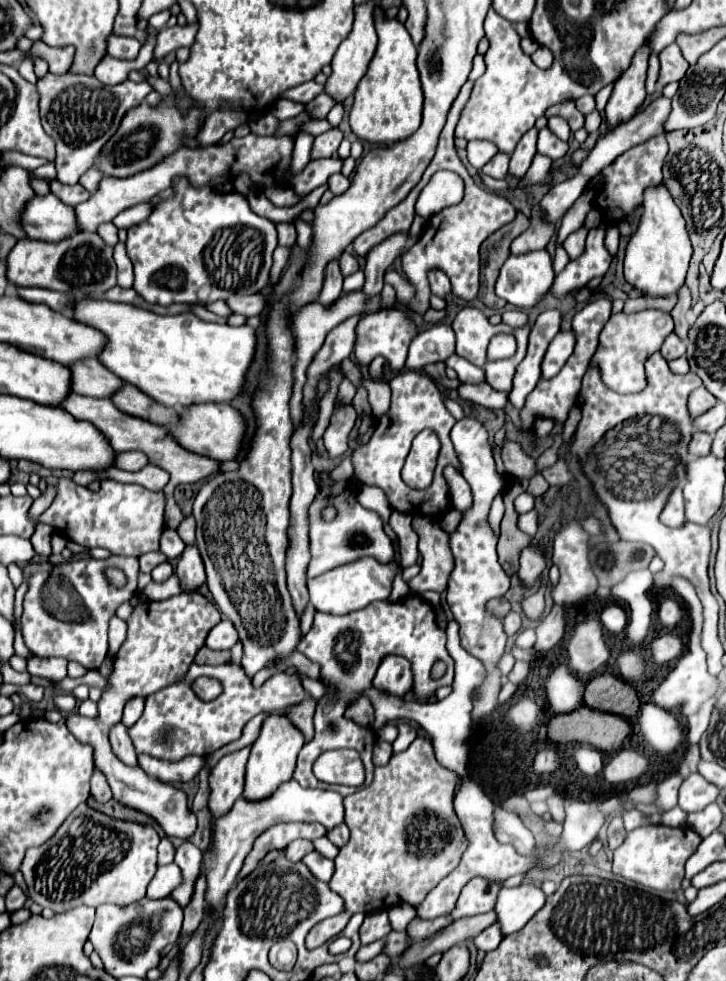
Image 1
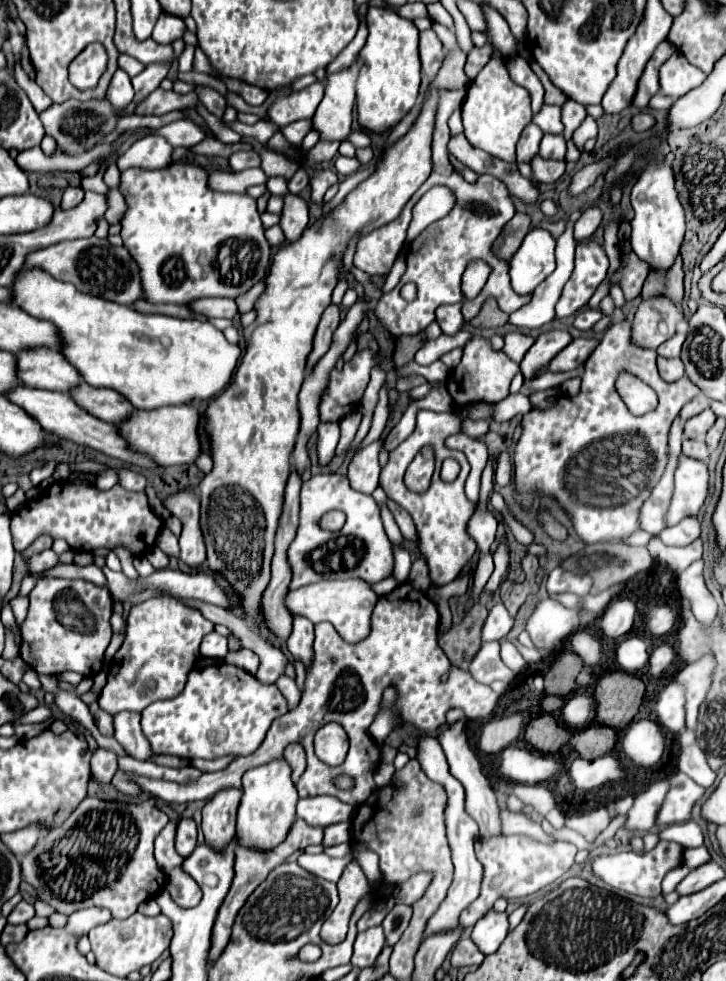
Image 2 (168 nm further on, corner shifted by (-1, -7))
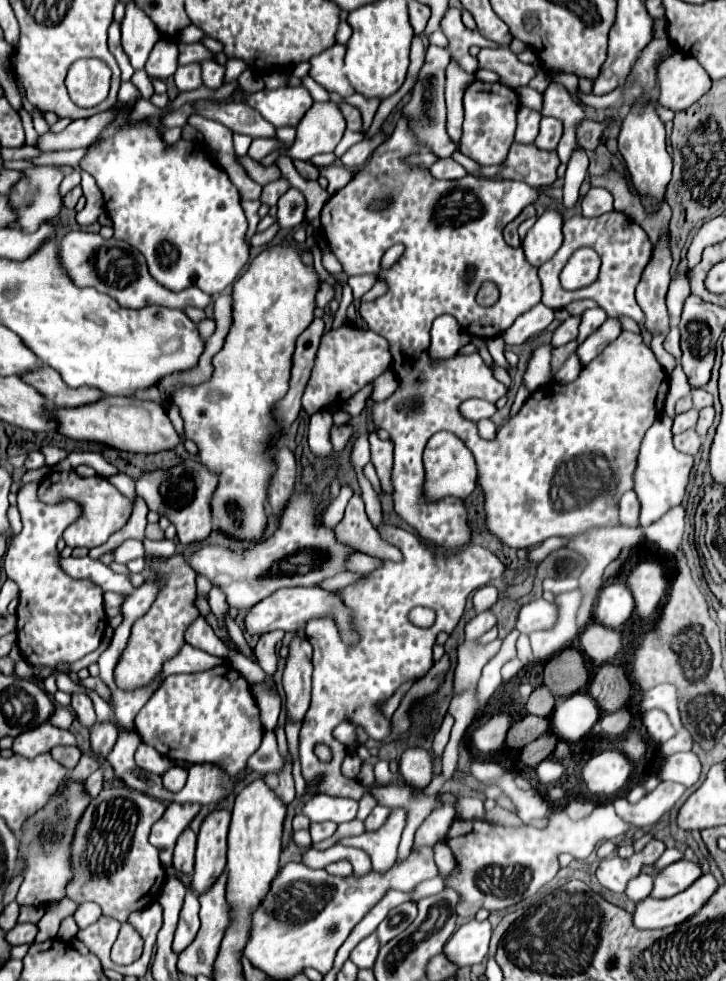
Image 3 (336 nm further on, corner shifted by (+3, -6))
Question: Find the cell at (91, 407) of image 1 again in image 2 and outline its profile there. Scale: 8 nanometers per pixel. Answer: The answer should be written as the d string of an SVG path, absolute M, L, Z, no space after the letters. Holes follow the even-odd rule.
M18 384L14 390L10 390L6 394L6 398L20 406L28 416L32 416L34 420L38 420L38 424L42 426L42 430L46 430L48 434L56 434L60 438L66 438L66 440L72 440L76 444L82 444L82 446L88 446L88 448L94 448L94 450L100 450L108 456L114 456L114 458L120 458L120 460L126 460L126 462L132 462L132 464L138 464L142 468L154 468L156 464L150 462L146 456L142 458L140 454L134 454L130 450L126 450L126 444L122 438L118 438L118 432L114 430L114 424L110 422L102 422L94 416L90 416L88 412L84 412L76 402L72 402L70 396L62 394L62 392L52 392L52 390L34 390L30 386L24 386L24 384Z

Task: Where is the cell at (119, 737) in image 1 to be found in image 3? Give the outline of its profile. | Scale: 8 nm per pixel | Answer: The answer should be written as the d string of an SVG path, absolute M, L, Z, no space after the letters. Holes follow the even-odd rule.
M72 695L72 709L78 717L78 721L84 725L84 727L92 727L94 721L96 721L96 713L94 713L94 703L88 695Z

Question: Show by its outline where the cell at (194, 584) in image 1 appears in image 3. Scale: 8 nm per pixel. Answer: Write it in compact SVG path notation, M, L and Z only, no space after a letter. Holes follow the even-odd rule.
M188 459L174 469L144 473L136 481L136 493L146 499L150 511L158 511L160 515L166 515L172 521L178 531L180 543L200 543L212 531L210 493L214 491L214 485L214 473L202 469L202 463L198 459Z

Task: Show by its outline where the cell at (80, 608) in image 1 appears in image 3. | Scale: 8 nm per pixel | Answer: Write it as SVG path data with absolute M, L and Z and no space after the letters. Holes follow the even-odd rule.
M26 483L18 491L18 509L20 509L24 527L22 527L22 533L14 535L8 545L8 551L4 557L4 573L20 587L20 605L16 611L16 617L18 617L16 633L18 633L18 647L20 647L22 659L28 661L32 667L54 669L60 663L74 663L86 657L88 653L96 651L102 643L108 621L102 605L102 589L92 581L78 581L78 579L66 577L56 563L56 559L61 557L57 550L58 537L62 537L62 531L78 517L80 513L78 505L70 501L62 505L42 505L36 497L36 489L38 489L38 483Z

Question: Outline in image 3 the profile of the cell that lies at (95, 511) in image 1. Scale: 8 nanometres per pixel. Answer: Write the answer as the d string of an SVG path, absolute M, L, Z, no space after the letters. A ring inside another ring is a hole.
M62 471L62 473L50 473L40 481L38 487L38 499L46 505L58 505L62 501L76 501L80 503L80 517L66 527L64 541L70 547L98 547L102 545L114 531L122 529L130 515L132 515L132 501L122 495L114 485L110 485L104 477L78 477L74 471Z

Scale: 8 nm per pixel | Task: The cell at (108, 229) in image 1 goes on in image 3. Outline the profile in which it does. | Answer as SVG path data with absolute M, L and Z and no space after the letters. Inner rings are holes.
M82 173L80 185L82 185L82 191L86 197L86 207L76 215L76 221L78 221L78 225L86 227L86 225L92 225L104 213L104 197L90 173Z

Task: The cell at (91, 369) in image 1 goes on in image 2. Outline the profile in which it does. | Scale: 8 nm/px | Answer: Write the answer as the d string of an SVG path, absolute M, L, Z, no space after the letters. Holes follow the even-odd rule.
M30 350L16 354L18 382L30 388L68 392L78 386L80 376L70 362L56 350Z

